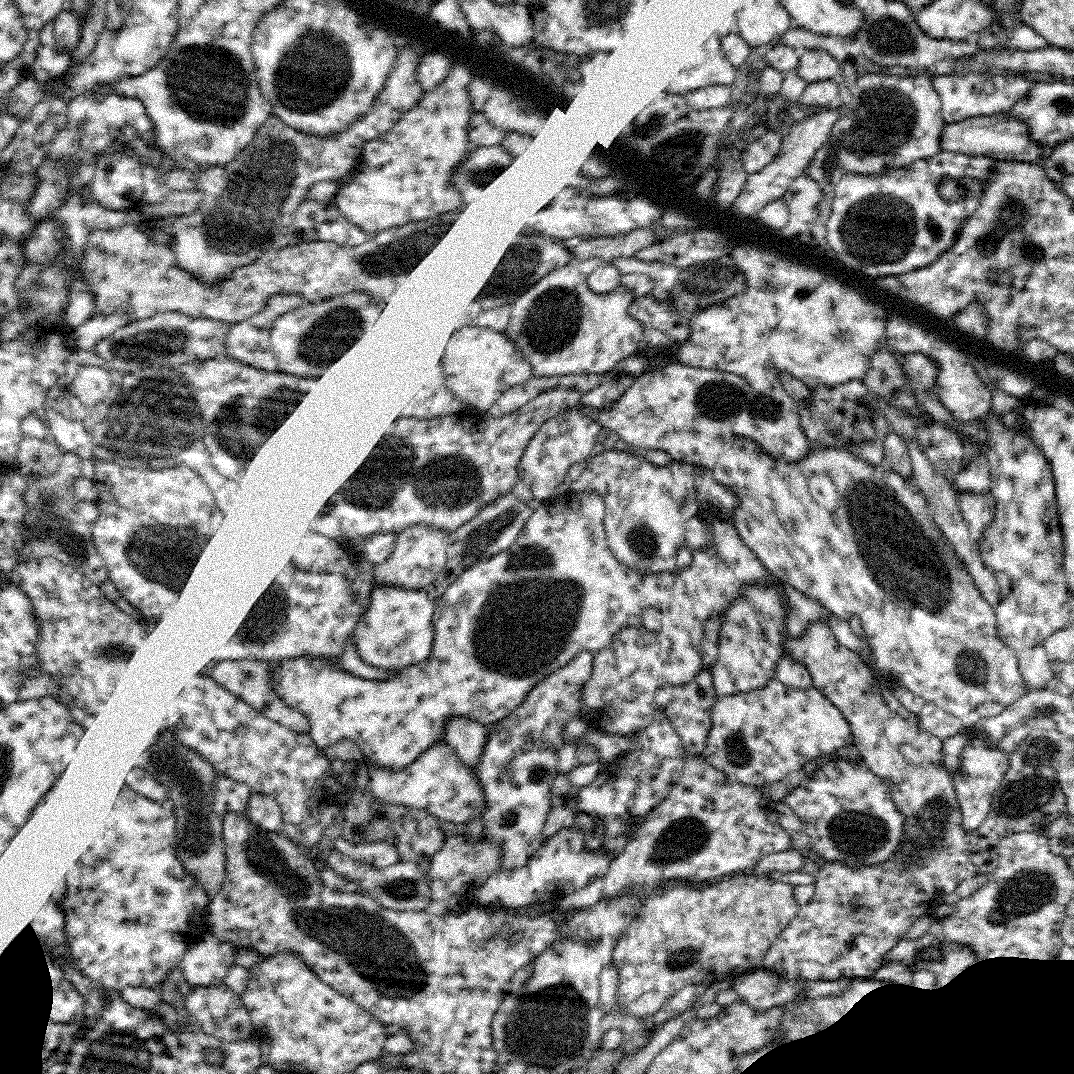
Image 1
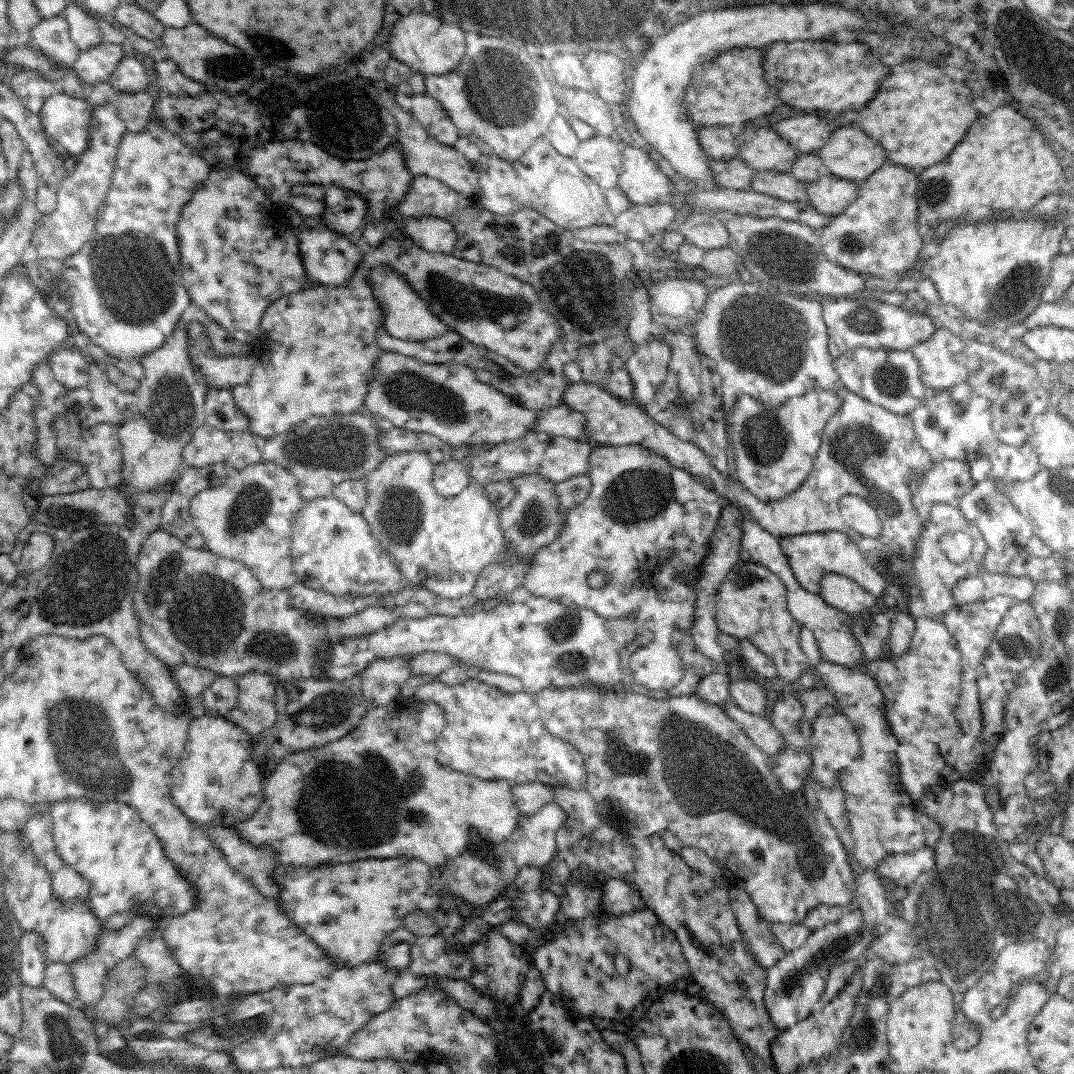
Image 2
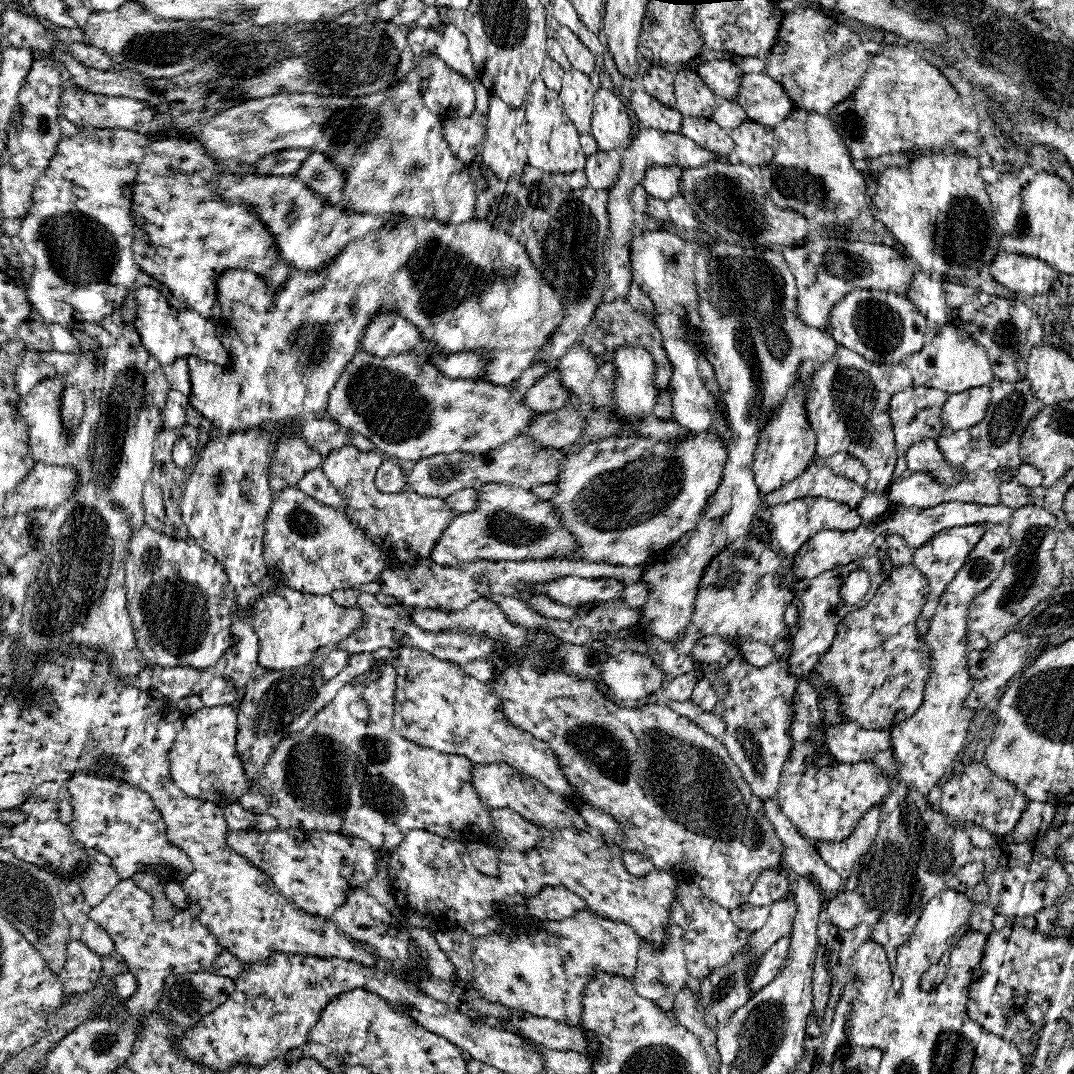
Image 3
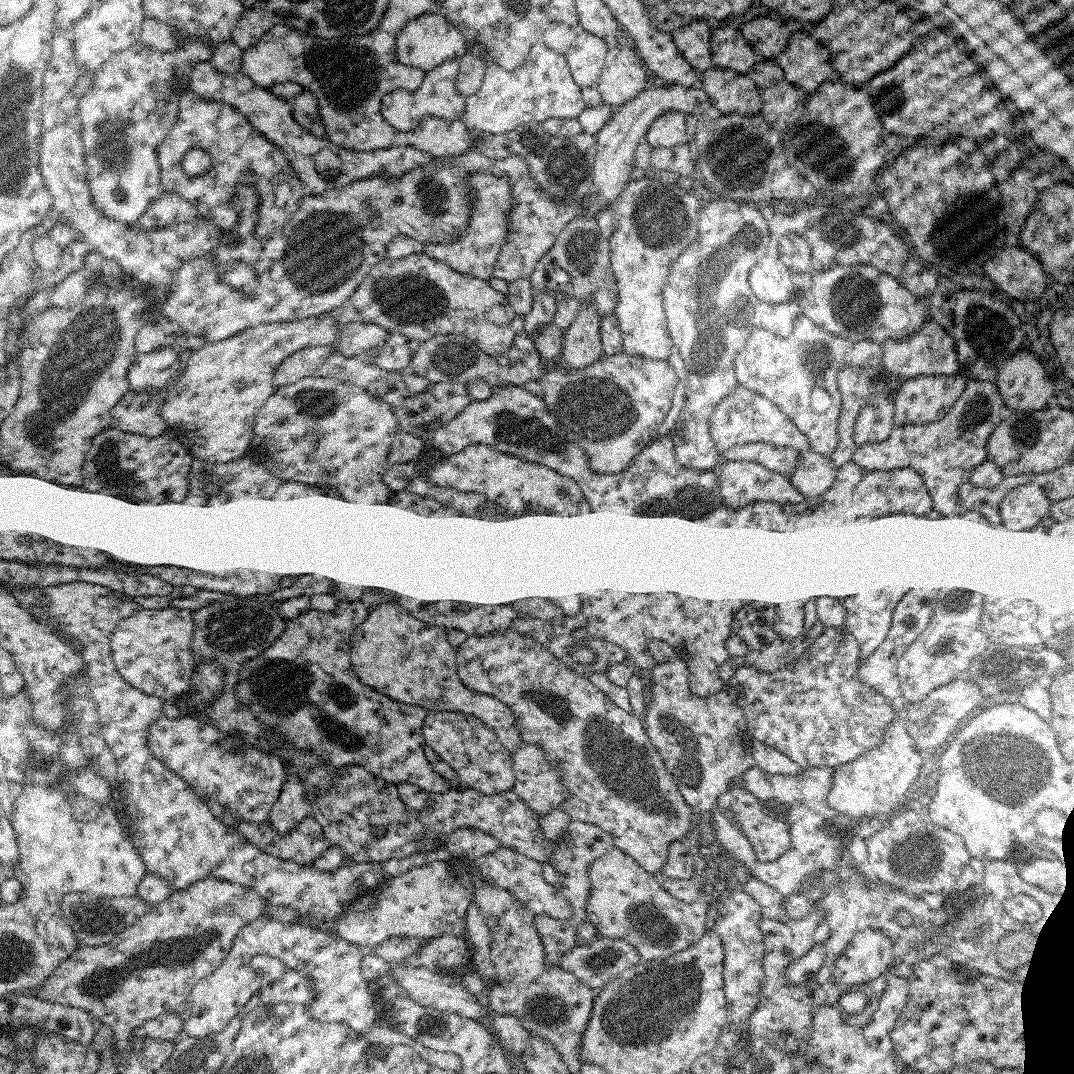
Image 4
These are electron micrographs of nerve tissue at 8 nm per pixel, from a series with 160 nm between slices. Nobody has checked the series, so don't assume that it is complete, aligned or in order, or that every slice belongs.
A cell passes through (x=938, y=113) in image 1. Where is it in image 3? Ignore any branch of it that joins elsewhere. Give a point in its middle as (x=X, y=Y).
(x=753, y=329)

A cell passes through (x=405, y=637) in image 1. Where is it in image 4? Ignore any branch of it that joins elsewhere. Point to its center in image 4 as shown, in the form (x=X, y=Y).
(x=151, y=650)

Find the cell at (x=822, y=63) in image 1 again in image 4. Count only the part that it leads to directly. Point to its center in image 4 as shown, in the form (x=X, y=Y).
(x=670, y=131)

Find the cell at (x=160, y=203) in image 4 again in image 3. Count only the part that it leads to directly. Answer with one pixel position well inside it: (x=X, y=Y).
(x=82, y=585)

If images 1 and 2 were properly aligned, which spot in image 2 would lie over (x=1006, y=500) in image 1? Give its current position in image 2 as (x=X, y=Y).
(x=820, y=750)

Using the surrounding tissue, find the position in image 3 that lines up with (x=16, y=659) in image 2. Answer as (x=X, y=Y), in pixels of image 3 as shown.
(x=6, y=680)

